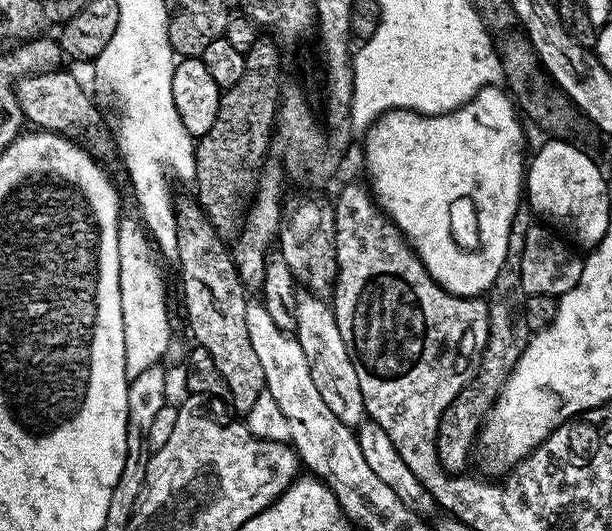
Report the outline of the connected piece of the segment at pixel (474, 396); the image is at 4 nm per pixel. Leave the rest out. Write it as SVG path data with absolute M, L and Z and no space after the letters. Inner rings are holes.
M523 202L515 210L515 218L511 222L511 230L507 238L507 254L503 258L503 266L499 266L499 274L495 278L492 288L487 293L489 305L489 337L485 343L485 349L481 355L481 361L473 380L459 390L459 394L443 410L443 418L439 418L439 430L437 431L437 453L439 462L449 472L461 474L466 471L469 464L469 455L478 443L481 434L481 425L485 423L485 417L497 401L497 396L503 390L511 370L515 370L515 362L523 354L523 350L529 345L531 335L525 321L525 306L521 290L521 255L523 254L523 242L527 242L527 230L534 223L535 213L528 203Z

